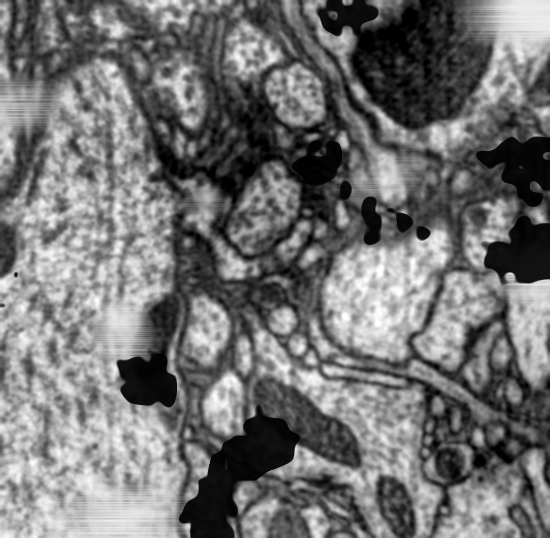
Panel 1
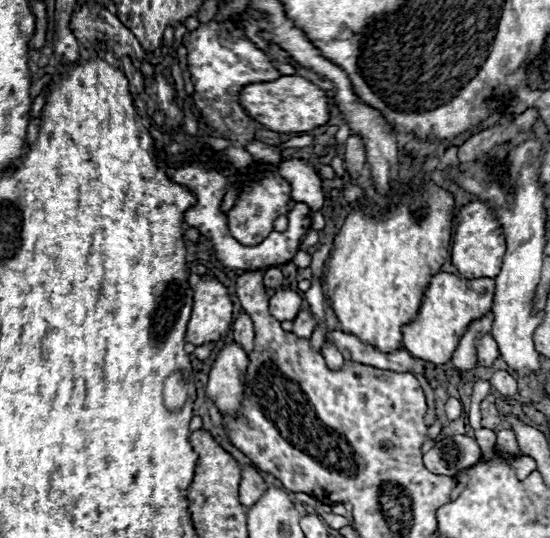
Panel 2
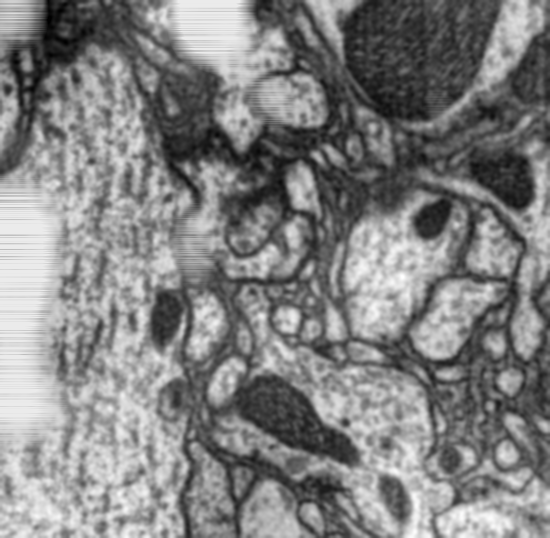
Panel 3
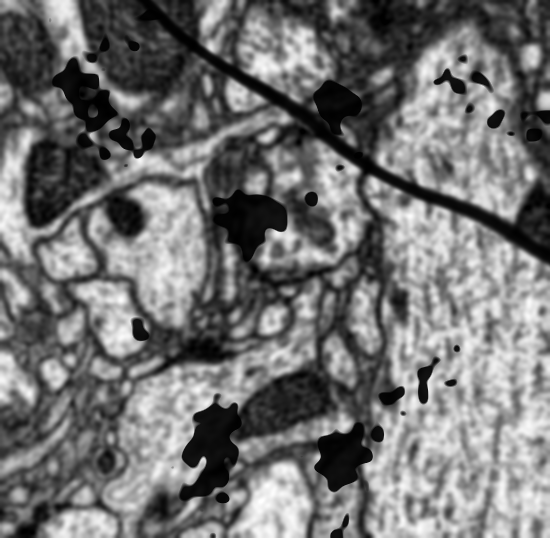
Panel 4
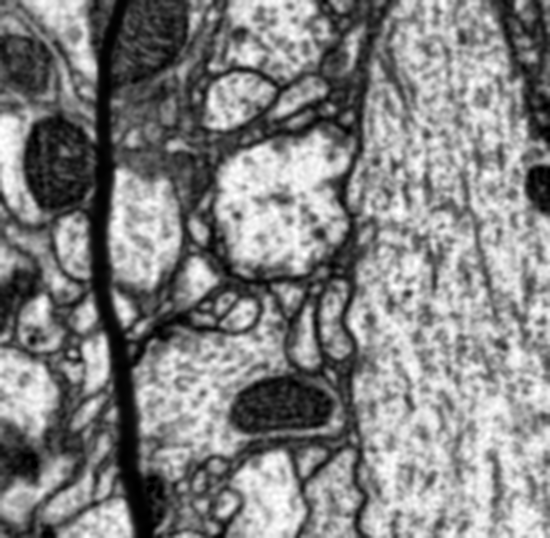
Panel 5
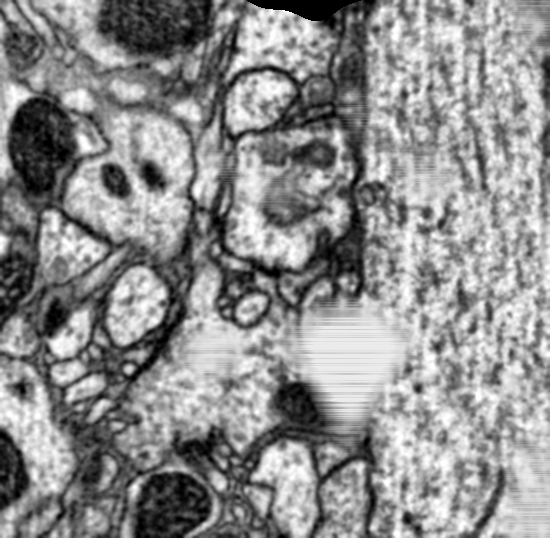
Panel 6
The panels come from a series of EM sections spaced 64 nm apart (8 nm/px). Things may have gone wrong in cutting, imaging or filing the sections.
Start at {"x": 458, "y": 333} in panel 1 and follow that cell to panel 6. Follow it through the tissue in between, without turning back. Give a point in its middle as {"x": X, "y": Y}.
{"x": 137, "y": 301}

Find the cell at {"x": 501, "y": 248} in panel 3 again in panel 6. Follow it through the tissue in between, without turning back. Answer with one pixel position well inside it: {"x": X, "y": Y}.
{"x": 63, "y": 250}

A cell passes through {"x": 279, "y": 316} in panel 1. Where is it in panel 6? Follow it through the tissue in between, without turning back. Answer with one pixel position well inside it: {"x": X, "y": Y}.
{"x": 245, "y": 310}

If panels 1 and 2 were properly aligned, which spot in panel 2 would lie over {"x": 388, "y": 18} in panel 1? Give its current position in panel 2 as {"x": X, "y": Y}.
{"x": 399, "y": 17}

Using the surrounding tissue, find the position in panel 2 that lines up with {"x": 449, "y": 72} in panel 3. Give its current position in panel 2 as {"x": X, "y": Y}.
{"x": 459, "y": 58}

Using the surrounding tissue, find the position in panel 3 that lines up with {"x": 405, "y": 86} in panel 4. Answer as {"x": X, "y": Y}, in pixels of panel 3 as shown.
{"x": 136, "y": 68}

